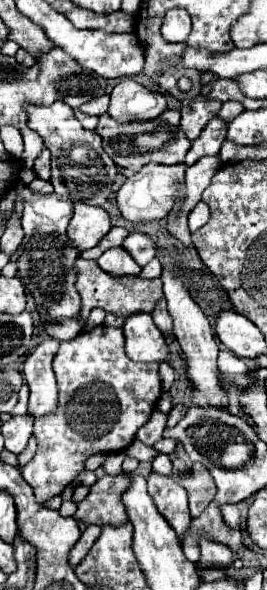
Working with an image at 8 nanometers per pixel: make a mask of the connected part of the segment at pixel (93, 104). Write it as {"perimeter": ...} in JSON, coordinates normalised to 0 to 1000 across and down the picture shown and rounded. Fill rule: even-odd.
{"perimeter":[[[390,159],[382,166],[360,166],[360,169],[337,169],[322,176],[300,180],[300,186],[315,190],[315,193],[330,193],[337,197],[375,197],[397,190],[408,183],[412,163],[404,159]]]}

